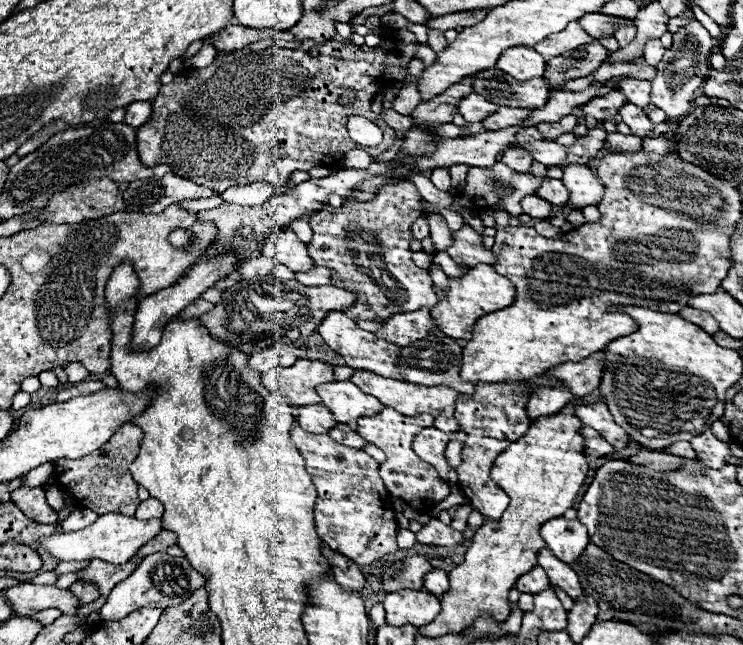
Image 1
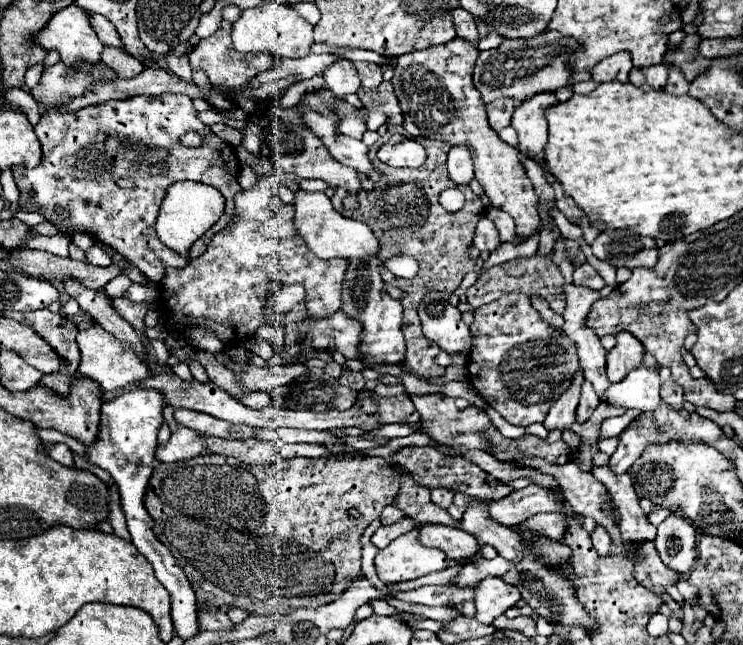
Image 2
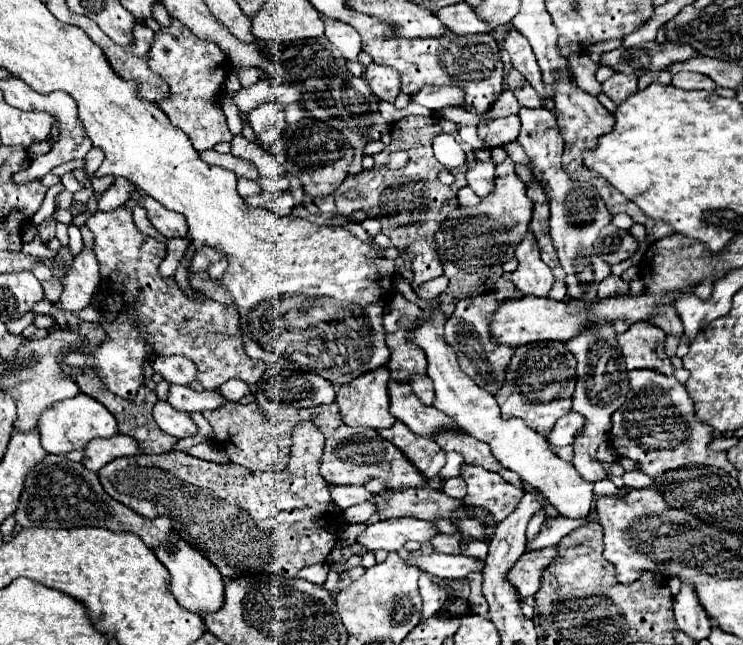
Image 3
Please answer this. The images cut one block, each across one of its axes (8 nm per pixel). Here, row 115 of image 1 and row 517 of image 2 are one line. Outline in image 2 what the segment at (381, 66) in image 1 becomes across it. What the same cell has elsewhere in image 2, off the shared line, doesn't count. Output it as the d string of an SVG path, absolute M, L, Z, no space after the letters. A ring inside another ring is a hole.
M204 454L204 456L196 456L190 460L182 460L182 462L172 462L172 464L160 464L154 474L152 474L152 484L150 490L144 496L144 506L148 510L148 514L154 520L154 534L156 538L174 554L174 558L178 560L180 568L184 570L184 574L188 576L188 582L196 594L198 600L198 610L200 604L208 604L210 608L222 608L222 606L236 606L236 608L244 608L254 616L284 616L288 612L294 612L296 608L316 608L320 604L328 604L332 600L336 600L336 596L340 596L348 584L352 580L358 580L362 576L360 572L360 536L366 530L366 526L380 516L382 508L388 506L392 502L392 498L398 492L398 474L390 468L388 460L382 457L353 457L353 456L330 456L326 460L314 460L314 458L288 458L288 460L280 460L274 464L266 464L266 466L258 466L252 468L248 464L242 464L236 458L228 458L228 456L220 456L220 454ZM348 508L356 508L360 512L358 518L352 518L346 510Z

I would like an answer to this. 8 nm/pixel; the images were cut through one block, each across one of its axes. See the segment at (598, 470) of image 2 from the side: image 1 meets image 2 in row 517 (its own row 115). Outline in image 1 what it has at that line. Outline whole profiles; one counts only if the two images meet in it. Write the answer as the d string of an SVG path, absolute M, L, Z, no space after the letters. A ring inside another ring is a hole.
M630 102L624 104L618 114L622 116L622 122L628 124L636 136L646 136L650 130L654 130L652 122L650 122L648 116L642 112L642 108L632 106Z

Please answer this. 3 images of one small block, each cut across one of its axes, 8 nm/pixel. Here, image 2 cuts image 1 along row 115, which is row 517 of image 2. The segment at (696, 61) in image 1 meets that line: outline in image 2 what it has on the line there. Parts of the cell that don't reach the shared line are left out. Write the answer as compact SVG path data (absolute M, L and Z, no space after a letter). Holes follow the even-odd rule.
M672 512L664 522L658 524L654 542L662 562L668 568L680 574L692 570L696 560L696 530L688 518Z

